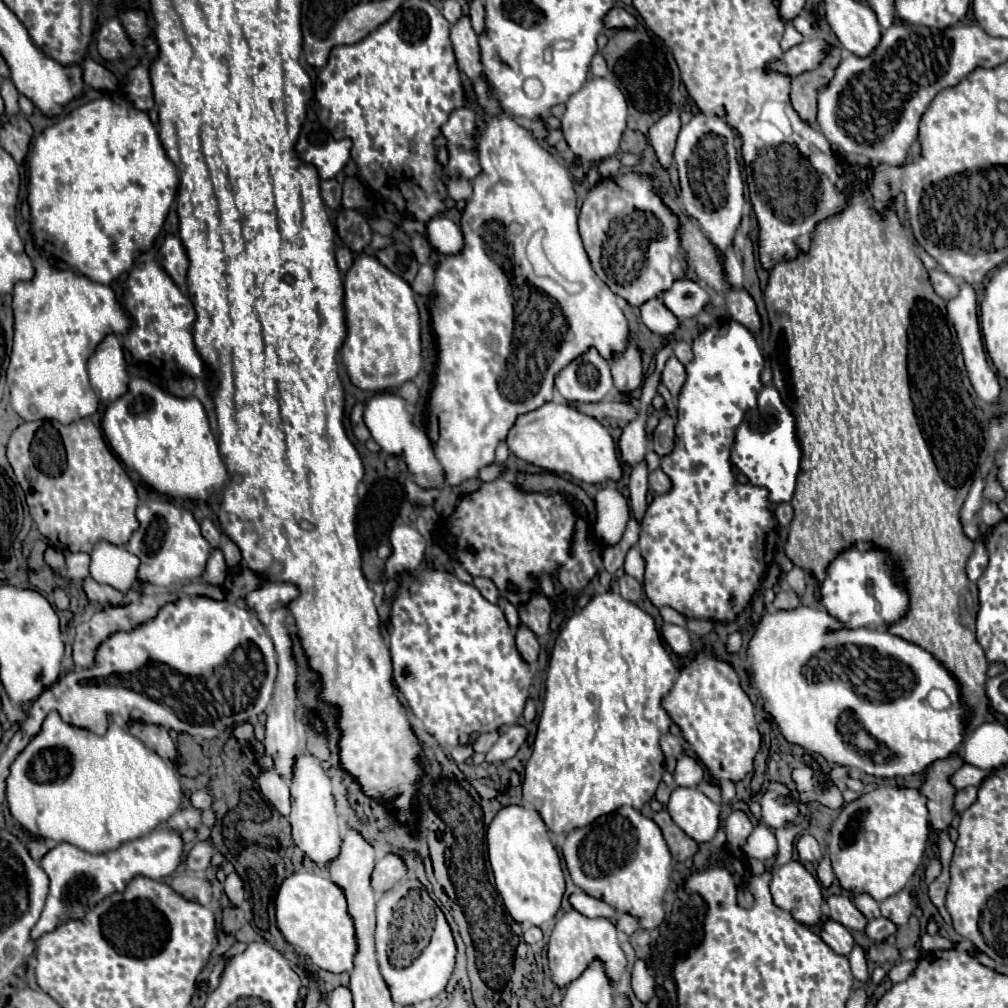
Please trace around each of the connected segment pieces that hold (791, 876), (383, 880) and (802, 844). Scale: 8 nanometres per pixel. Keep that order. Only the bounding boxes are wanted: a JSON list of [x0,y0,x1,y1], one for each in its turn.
[[771,860,823,924],[371,854,409,892],[797,834,821,862]]

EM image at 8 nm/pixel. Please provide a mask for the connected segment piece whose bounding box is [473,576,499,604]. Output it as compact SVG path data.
M475 576L475 578L473 578L473 584L475 584L475 588L479 588L479 592L481 592L489 602L493 602L493 604L497 602L499 590L497 590L497 586L495 586L493 580L483 578L483 576Z

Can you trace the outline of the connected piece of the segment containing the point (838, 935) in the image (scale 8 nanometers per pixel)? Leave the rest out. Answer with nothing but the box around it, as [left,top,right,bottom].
[821,920,853,956]

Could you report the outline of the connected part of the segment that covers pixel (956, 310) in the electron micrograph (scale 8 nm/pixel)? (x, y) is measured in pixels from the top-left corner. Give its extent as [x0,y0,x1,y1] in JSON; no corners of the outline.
[947,286,1003,404]

